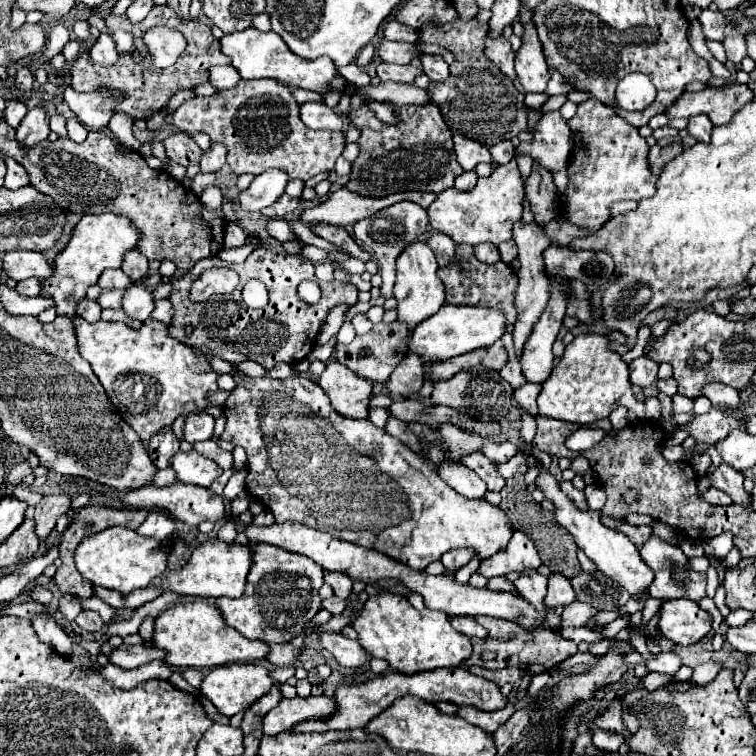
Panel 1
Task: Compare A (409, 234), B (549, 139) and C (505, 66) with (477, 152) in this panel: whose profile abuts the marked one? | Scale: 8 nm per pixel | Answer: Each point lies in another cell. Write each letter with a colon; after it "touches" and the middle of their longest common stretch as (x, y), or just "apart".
A: apart
B: apart
C: apart

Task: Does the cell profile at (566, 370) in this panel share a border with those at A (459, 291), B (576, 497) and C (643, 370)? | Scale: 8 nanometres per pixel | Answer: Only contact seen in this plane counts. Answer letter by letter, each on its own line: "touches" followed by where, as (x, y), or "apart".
A: apart
B: apart
C: touches (628, 376)

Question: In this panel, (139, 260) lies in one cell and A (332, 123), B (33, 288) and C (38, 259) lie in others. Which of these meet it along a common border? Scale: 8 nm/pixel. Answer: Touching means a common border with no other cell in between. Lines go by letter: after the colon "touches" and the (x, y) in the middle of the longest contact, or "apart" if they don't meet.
A: apart
B: apart
C: apart

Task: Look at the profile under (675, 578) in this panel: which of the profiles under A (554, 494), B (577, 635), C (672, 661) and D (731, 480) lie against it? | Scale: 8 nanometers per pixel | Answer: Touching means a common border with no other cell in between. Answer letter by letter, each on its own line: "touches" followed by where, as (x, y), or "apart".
A: touches (649, 568)
B: apart
C: apart
D: apart

